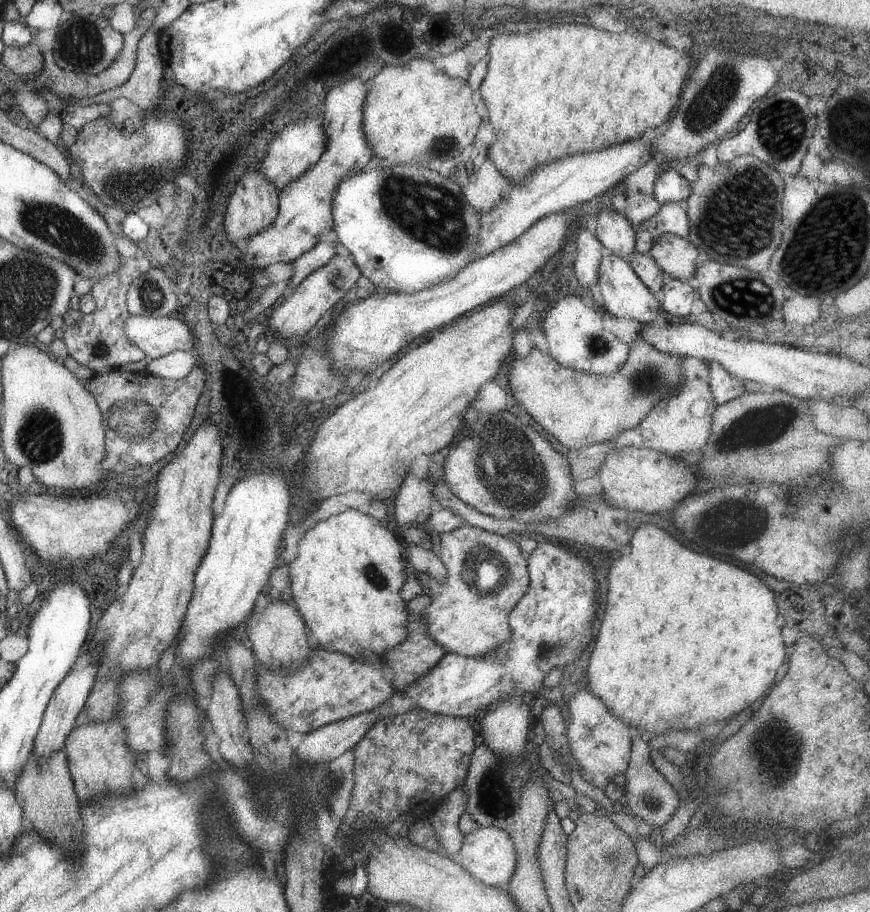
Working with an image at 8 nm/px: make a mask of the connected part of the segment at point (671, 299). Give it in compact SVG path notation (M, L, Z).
M667 278L659 291L660 308L673 317L687 316L695 297L695 291L687 281Z

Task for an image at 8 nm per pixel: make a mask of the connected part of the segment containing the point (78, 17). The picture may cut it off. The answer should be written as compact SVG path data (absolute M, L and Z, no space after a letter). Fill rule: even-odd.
M84 11L64 16L57 30L55 46L50 56L60 70L96 76L117 58L121 48L123 48L122 34L113 30L103 15L97 17L90 11Z

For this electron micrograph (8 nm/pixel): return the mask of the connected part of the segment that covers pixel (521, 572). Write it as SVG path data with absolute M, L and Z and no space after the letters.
M468 523L457 526L447 533L441 533L439 538L440 560L447 570L445 580L437 582L427 574L415 574L424 592L431 598L431 602L425 606L425 612L423 612L425 624L427 624L427 636L437 646L445 648L445 653L451 652L467 658L489 656L491 652L495 652L501 644L509 642L511 638L508 625L509 612L523 596L529 584L526 556L521 555L513 538L490 533Z

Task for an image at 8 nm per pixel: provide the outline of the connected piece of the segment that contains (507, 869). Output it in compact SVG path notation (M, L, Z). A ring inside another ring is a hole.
M479 825L478 829L463 835L457 854L454 856L457 863L465 869L473 879L492 887L504 887L515 872L515 846L511 836L504 830Z

